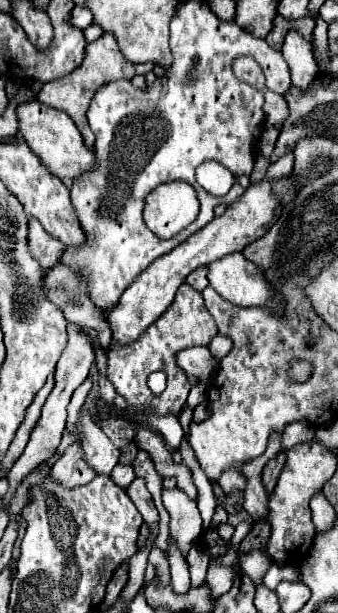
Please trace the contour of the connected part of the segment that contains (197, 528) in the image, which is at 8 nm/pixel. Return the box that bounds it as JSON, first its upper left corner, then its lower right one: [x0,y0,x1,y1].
[162,489,204,559]

